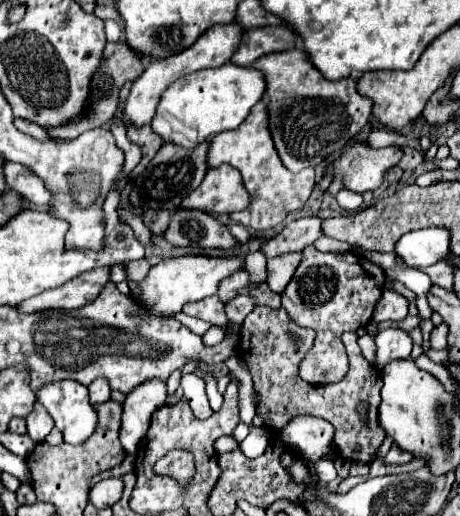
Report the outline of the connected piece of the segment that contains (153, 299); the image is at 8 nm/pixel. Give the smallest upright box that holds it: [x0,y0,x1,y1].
[140,253,246,317]

